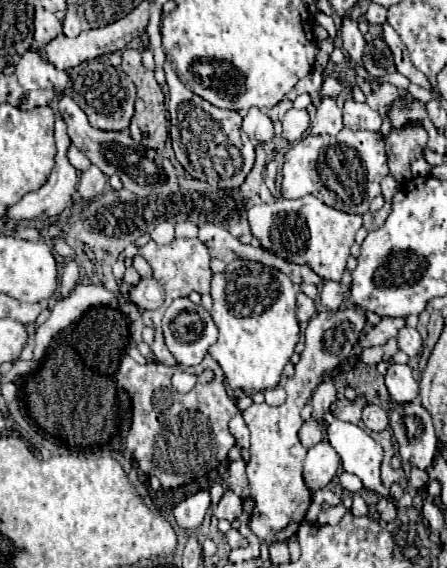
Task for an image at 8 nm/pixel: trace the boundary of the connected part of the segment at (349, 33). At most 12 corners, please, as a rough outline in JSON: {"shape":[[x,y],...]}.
{"shape":[[342,17],[344,51],[362,65],[364,37],[358,23]]}

